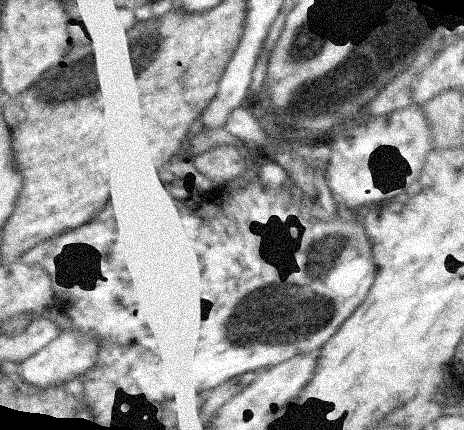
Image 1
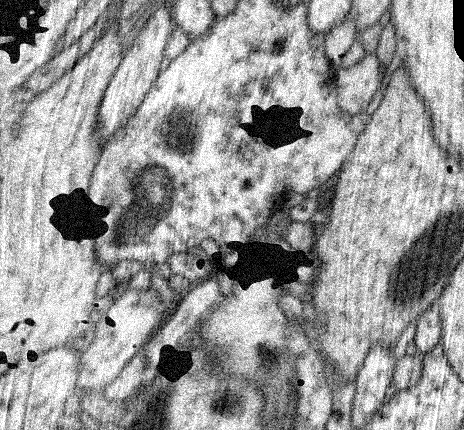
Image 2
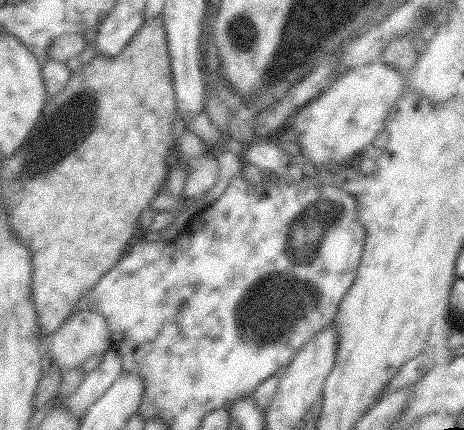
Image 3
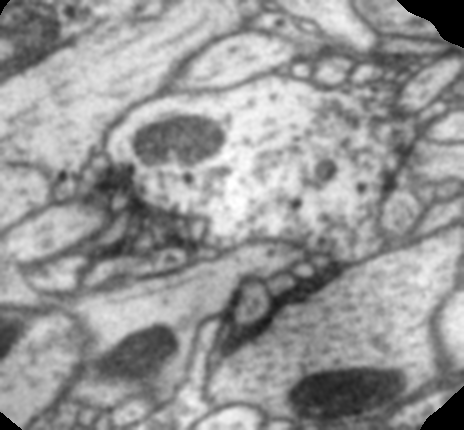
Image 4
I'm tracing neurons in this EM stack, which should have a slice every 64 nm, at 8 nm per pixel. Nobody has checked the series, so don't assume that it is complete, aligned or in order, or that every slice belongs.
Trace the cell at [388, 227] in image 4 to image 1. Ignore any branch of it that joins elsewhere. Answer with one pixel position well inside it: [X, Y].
[15, 288]

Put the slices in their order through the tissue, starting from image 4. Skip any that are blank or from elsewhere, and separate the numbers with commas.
4, 2, 3, 1

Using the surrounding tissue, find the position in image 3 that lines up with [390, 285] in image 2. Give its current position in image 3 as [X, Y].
[91, 122]

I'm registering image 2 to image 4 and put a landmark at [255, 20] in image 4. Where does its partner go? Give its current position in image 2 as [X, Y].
[112, 59]

